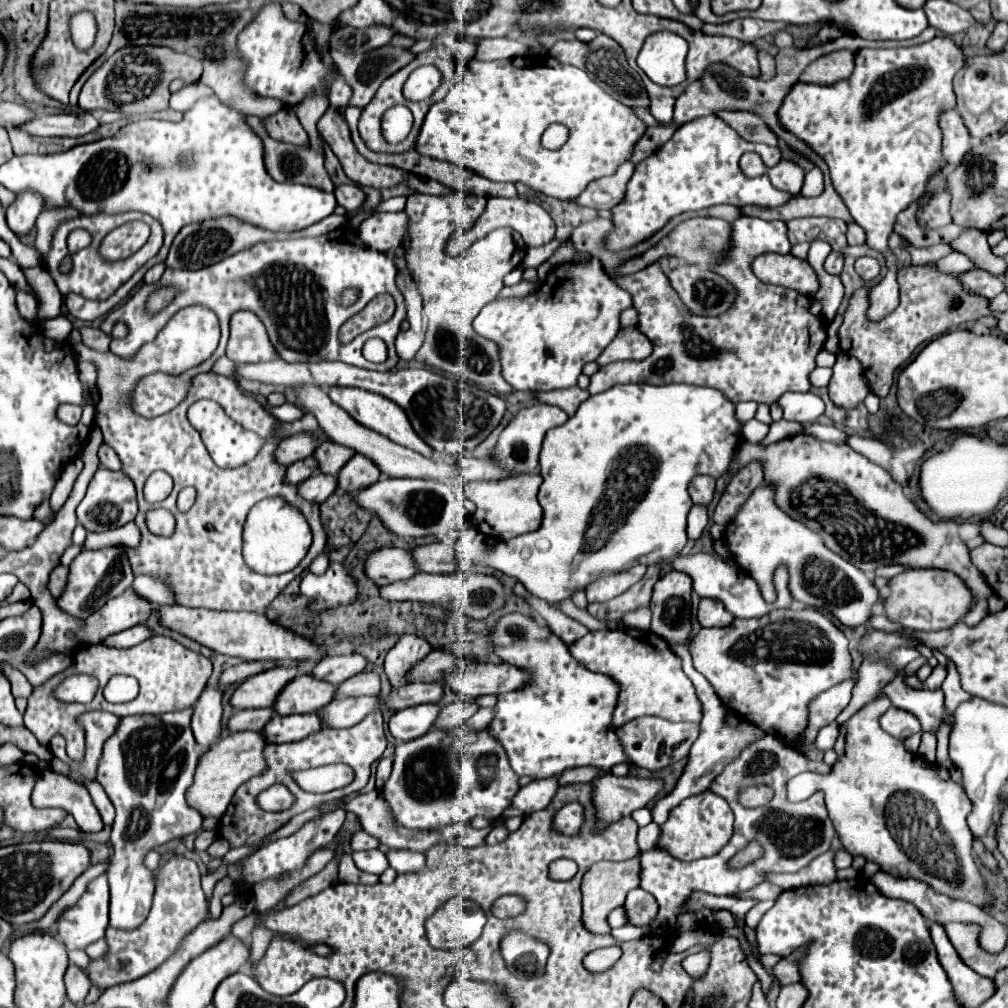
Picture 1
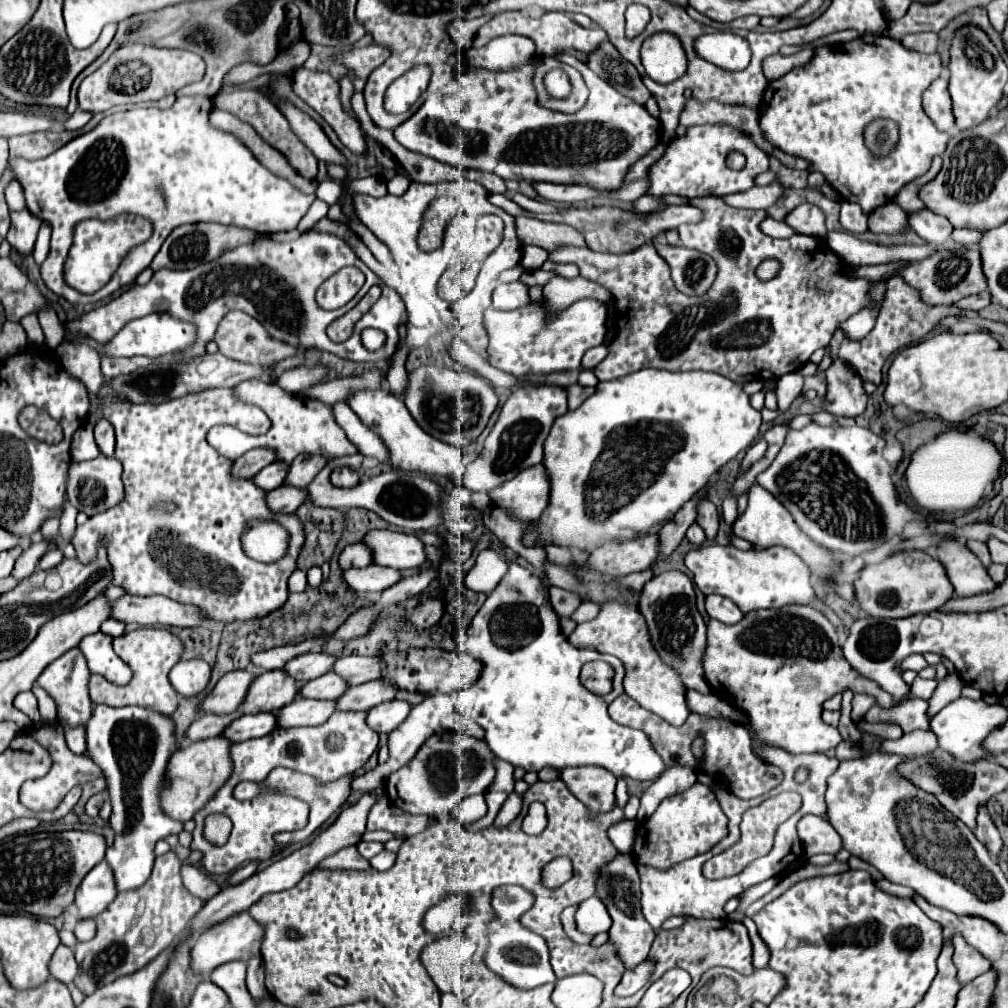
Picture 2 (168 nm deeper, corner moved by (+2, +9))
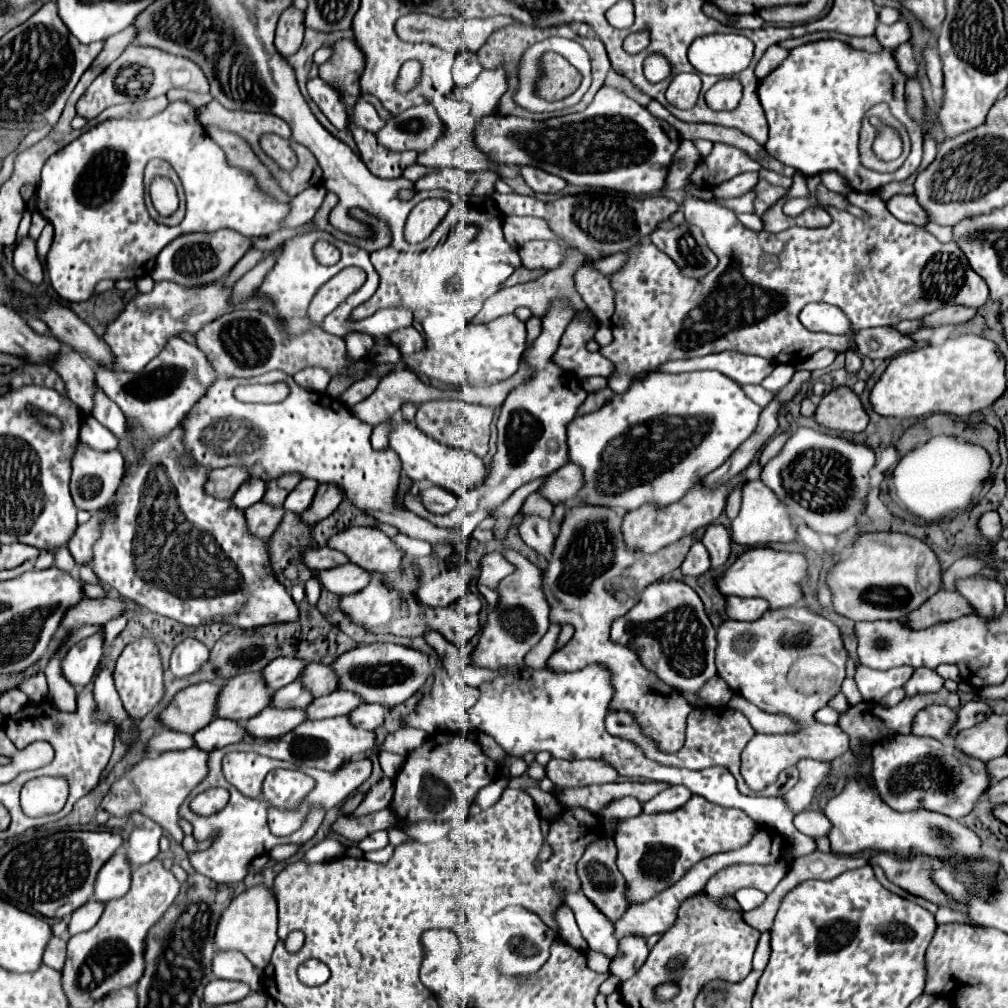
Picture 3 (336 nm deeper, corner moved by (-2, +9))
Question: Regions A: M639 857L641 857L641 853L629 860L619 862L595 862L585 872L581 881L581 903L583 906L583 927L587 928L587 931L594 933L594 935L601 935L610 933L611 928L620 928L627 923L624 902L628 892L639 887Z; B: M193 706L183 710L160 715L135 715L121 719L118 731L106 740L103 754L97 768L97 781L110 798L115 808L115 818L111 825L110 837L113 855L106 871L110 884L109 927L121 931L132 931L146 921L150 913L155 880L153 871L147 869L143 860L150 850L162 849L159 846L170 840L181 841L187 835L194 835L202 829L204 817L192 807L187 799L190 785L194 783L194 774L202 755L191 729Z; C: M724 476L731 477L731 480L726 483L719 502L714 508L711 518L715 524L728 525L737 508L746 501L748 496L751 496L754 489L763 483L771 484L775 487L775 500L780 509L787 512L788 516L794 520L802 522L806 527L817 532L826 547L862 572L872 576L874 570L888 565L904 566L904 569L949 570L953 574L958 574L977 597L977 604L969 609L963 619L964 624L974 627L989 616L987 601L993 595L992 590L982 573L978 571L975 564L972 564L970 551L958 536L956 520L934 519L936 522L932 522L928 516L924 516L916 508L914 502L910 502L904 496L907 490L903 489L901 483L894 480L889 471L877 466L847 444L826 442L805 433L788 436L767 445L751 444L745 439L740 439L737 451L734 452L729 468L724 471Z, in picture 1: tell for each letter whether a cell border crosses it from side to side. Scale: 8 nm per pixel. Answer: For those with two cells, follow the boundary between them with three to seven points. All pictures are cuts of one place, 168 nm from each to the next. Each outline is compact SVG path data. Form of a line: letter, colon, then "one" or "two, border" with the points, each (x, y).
A: two, border (623, 905), (616, 907), (606, 917), (606, 922), (611, 927)
B: one
C: two, border (731, 477), (747, 463), (756, 461), (762, 468), (762, 477), (765, 482)

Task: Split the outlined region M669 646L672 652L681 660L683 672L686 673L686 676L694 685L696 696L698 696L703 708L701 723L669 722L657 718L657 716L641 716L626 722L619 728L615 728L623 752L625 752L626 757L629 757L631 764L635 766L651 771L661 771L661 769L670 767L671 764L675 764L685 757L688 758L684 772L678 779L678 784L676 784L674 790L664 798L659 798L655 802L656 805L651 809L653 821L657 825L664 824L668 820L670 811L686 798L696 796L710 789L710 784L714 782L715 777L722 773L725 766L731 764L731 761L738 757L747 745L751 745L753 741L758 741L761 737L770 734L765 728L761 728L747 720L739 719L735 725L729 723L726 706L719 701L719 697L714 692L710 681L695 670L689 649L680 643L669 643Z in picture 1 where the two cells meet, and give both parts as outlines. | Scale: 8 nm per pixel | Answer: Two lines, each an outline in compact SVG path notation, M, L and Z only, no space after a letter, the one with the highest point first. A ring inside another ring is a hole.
M669 643L669 646L672 652L681 660L683 672L686 673L686 676L694 685L696 696L698 696L703 708L703 718L700 723L700 734L692 744L691 749L689 749L688 762L685 764L682 776L678 779L678 784L667 796L659 798L655 802L656 805L651 809L653 821L657 825L664 824L668 820L670 811L686 798L696 796L710 789L710 784L714 782L715 777L722 773L725 766L731 764L731 761L738 757L739 753L746 749L747 745L751 745L753 741L758 741L761 737L770 734L765 728L761 728L747 720L739 719L735 725L729 723L726 706L719 701L719 697L714 692L710 681L695 670L689 649L680 643Z
M641 716L615 728L615 733L631 764L640 768L661 771L689 755L689 749L700 734L700 723L669 722L657 716Z

